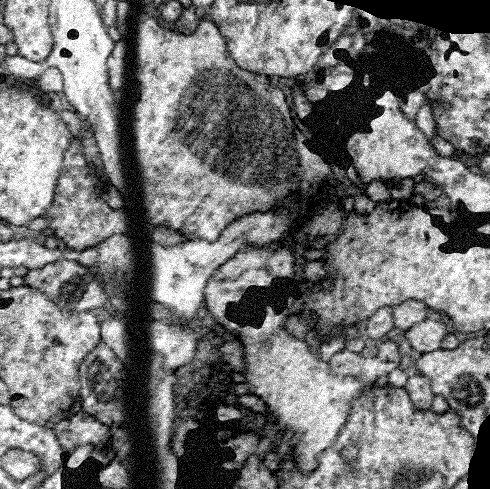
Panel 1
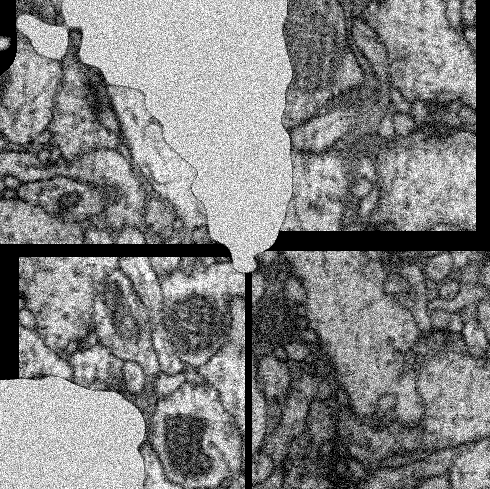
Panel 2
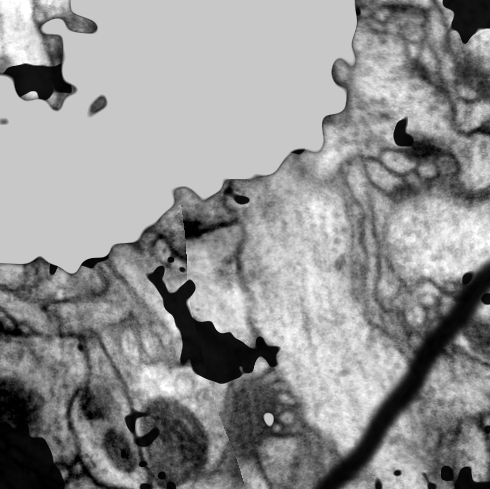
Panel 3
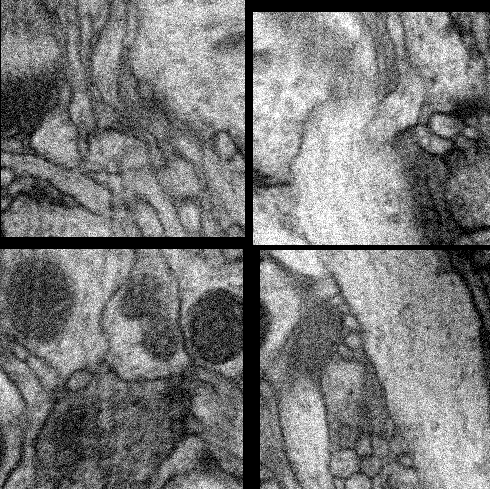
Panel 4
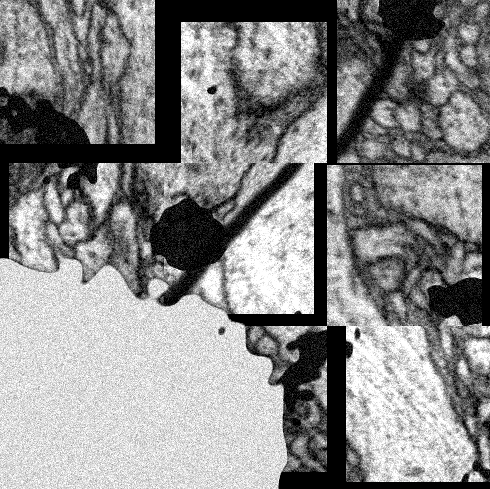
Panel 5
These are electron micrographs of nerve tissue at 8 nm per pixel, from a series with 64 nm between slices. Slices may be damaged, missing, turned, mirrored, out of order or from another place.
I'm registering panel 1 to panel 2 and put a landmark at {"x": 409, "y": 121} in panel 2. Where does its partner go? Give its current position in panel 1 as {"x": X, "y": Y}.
{"x": 370, "y": 201}

